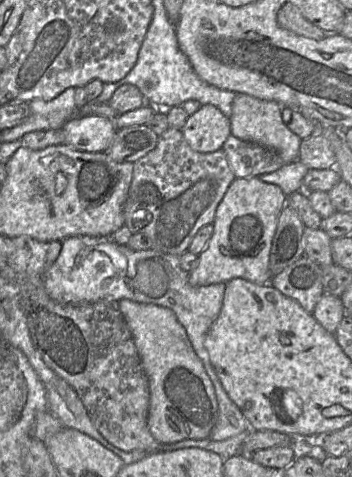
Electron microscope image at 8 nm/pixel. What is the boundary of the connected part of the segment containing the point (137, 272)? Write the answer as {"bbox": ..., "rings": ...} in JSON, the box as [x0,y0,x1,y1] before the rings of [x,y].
{"bbox":[44,236,250,441],"rings":[[[72,236],[61,242],[62,249],[57,260],[44,274],[45,291],[51,299],[66,304],[129,299],[170,308],[185,328],[215,389],[218,418],[208,438],[222,441],[250,428],[247,419],[224,390],[204,346],[206,334],[220,313],[226,283],[191,286],[189,273],[180,267],[180,256],[152,248],[135,251],[127,245],[117,244],[112,236]]]}

